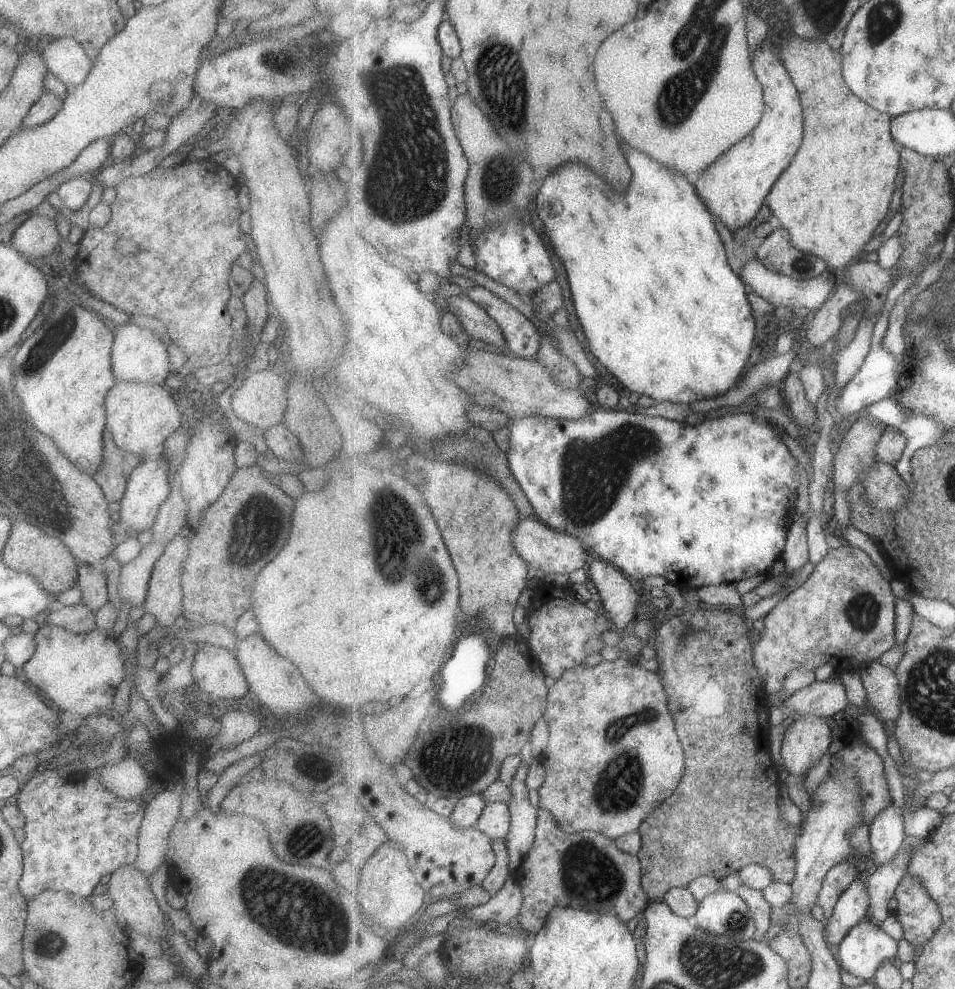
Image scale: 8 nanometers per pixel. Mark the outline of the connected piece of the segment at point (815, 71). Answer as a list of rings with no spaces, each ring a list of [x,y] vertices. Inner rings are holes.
[[[796,34],[789,36],[781,46],[779,44],[777,46],[789,74],[792,74],[797,88],[801,90],[800,97],[803,100],[803,106],[805,106],[805,140],[803,140],[803,144],[797,152],[797,158],[791,162],[789,170],[785,170],[785,174],[781,174],[781,178],[773,185],[766,204],[771,210],[771,214],[779,220],[781,228],[787,229],[791,233],[793,246],[807,252],[807,254],[823,258],[827,262],[830,272],[836,270],[836,268],[843,270],[852,264],[855,257],[862,259],[864,256],[863,247],[869,242],[873,232],[879,228],[879,224],[887,218],[887,212],[891,208],[891,200],[893,200],[893,192],[895,192],[898,184],[902,160],[900,153],[897,152],[897,146],[895,146],[896,140],[892,136],[892,118],[887,114],[883,114],[883,112],[879,112],[879,110],[875,110],[875,108],[871,108],[867,102],[863,102],[859,98],[858,94],[849,90],[844,77],[844,54],[841,50],[838,51],[835,47],[832,47],[825,39],[808,39]]]

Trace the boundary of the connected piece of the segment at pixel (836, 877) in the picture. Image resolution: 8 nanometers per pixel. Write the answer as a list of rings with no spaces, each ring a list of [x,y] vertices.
[[[852,860],[842,862],[838,866],[833,866],[832,870],[825,876],[823,887],[819,894],[818,906],[823,909],[824,918],[829,921],[833,916],[833,910],[841,898],[841,894],[858,879],[860,874],[857,873],[855,864]]]

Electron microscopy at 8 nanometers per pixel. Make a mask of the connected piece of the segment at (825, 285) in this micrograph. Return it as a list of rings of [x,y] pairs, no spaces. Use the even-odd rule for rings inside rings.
[[[757,256],[747,261],[739,275],[745,283],[749,284],[753,290],[765,300],[768,300],[779,307],[786,306],[791,310],[799,312],[808,308],[811,308],[811,310],[813,310],[813,308],[820,309],[821,306],[829,300],[827,298],[829,298],[831,288],[836,287],[834,283],[835,280],[830,273],[824,273],[821,277],[809,281],[795,280],[790,276],[785,276],[780,272],[768,269],[759,259],[757,259]]]

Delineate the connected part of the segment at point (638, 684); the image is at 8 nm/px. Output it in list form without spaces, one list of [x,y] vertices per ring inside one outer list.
[[[601,661],[596,666],[580,665],[567,670],[549,686],[549,710],[545,716],[549,737],[540,758],[546,767],[546,778],[538,791],[541,804],[537,808],[555,814],[568,833],[589,830],[617,840],[640,831],[641,824],[684,780],[687,752],[673,718],[669,690],[665,690],[659,672],[645,670],[637,661]]]

